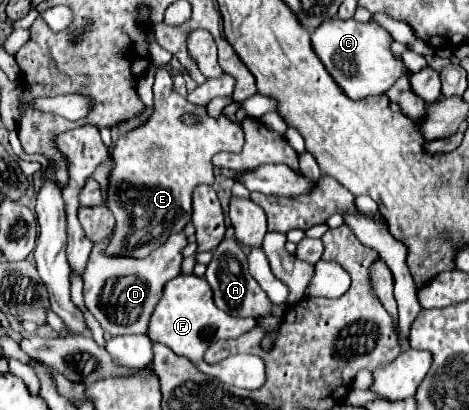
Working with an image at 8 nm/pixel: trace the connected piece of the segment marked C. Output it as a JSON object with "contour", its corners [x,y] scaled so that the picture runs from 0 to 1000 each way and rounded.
{"contour":[[[704,46],[687,56],[665,80],[665,115],[712,198],[729,212],[729,222],[763,246],[785,232],[810,232],[840,207],[844,193],[874,183],[870,163],[857,144],[840,139],[832,124],[836,85],[802,51],[768,56],[759,46]]]}

